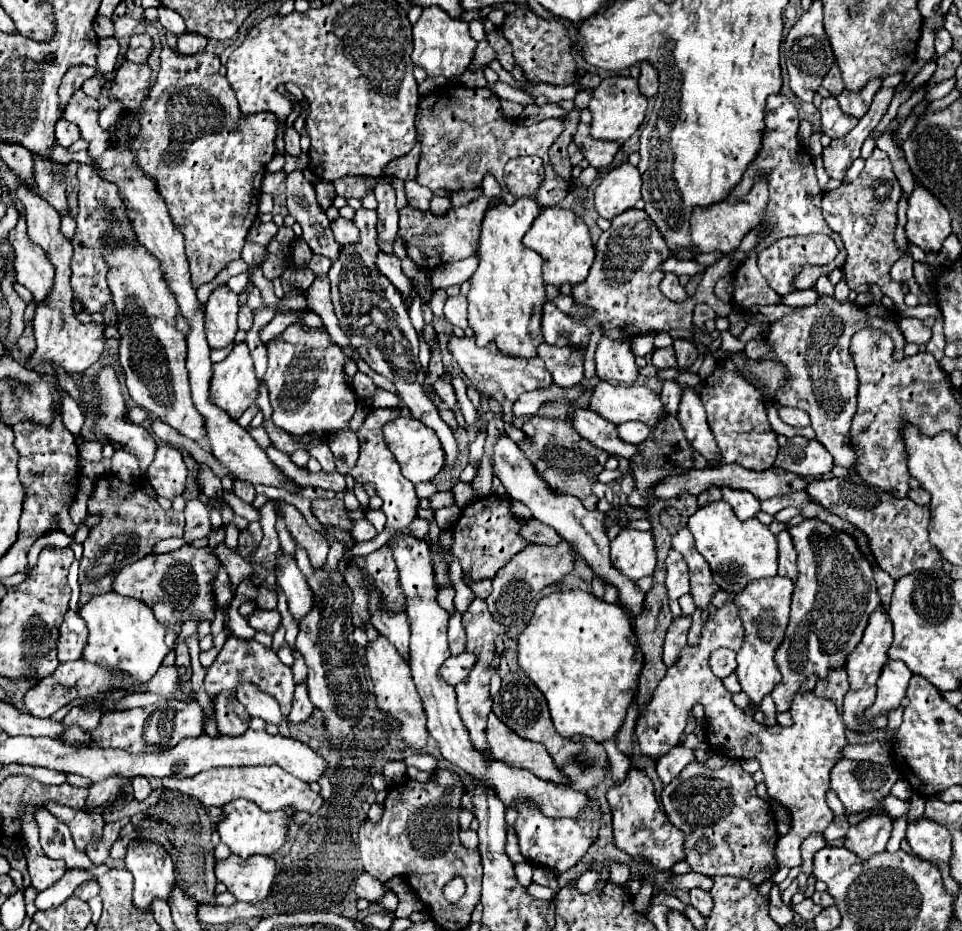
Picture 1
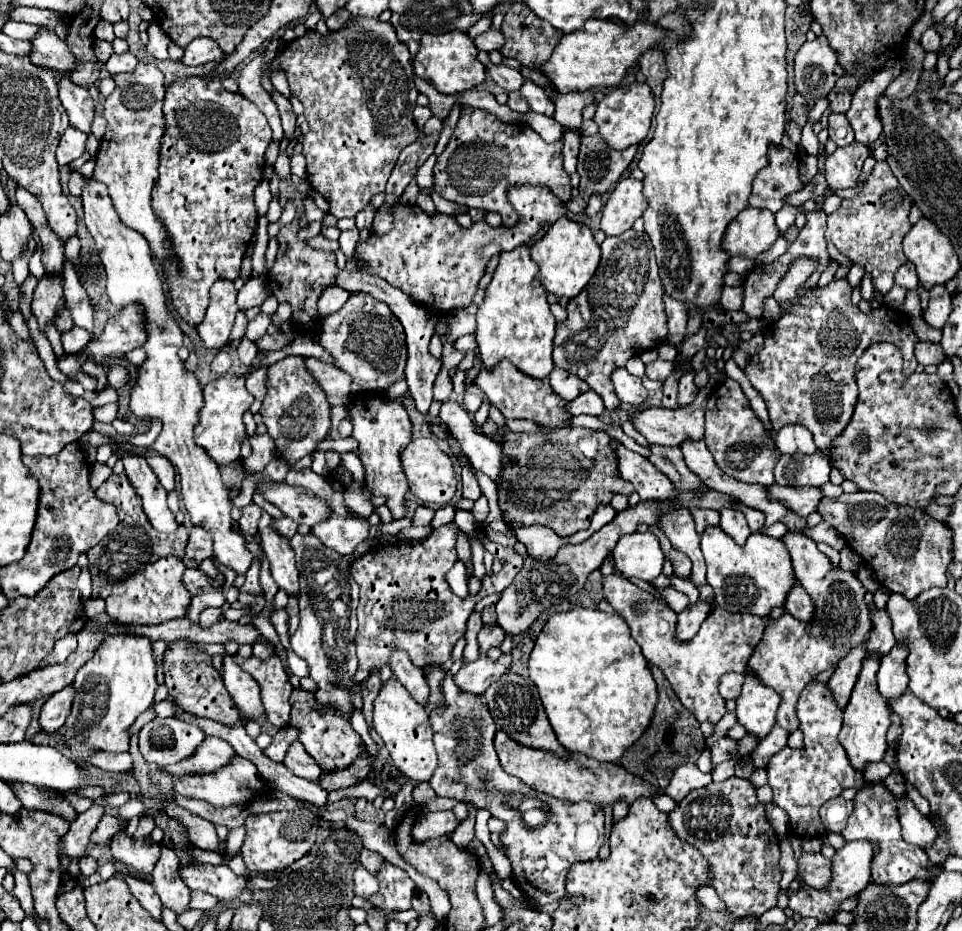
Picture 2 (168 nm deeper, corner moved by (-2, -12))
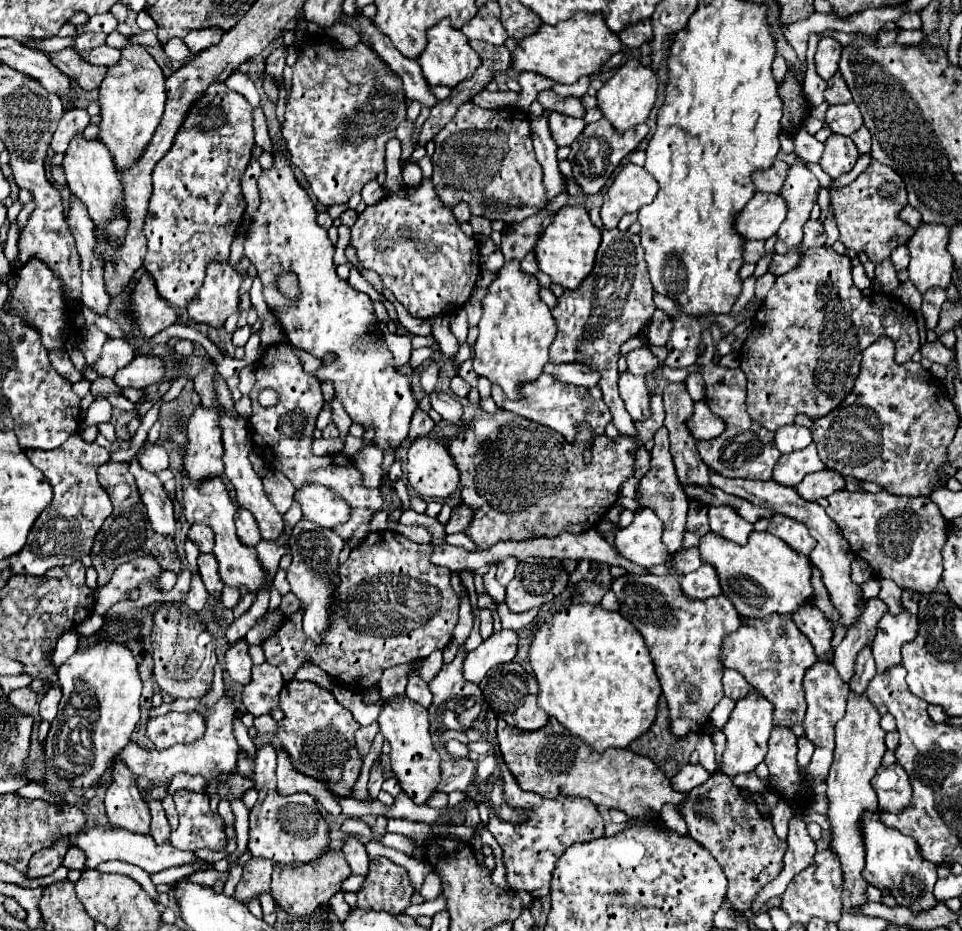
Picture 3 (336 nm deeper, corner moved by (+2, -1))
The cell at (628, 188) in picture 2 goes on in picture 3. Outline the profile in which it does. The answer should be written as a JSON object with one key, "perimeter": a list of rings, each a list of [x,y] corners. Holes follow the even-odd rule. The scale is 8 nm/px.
{"perimeter":[[[634,163],[622,167],[614,177],[608,193],[604,195],[602,221],[604,229],[616,229],[618,221],[626,213],[634,213],[648,205],[658,193],[658,181],[644,169]]]}

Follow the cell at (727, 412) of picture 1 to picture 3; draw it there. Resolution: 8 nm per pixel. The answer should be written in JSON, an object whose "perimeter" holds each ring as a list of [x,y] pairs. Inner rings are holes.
{"perimeter":[[[710,330],[702,334],[705,344],[705,353],[698,359],[698,365],[702,367],[702,377],[706,381],[706,403],[708,407],[720,415],[726,421],[726,433],[716,437],[714,441],[698,441],[698,453],[702,461],[710,467],[710,471],[722,475],[722,477],[740,477],[740,479],[752,479],[752,481],[770,481],[772,469],[780,457],[776,445],[774,445],[774,433],[758,425],[750,419],[746,413],[746,377],[742,369],[726,369],[720,365],[714,365],[714,343]]]}

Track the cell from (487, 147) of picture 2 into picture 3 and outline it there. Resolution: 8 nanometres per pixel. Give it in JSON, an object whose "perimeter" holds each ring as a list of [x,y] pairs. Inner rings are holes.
{"perimeter":[[[466,101],[458,107],[456,115],[444,129],[434,137],[436,151],[432,155],[434,177],[438,199],[444,207],[454,207],[466,203],[472,215],[486,217],[488,221],[504,221],[506,225],[524,221],[536,215],[546,199],[546,189],[542,189],[542,167],[534,157],[534,147],[530,141],[530,121],[520,109],[480,109],[472,101]]]}

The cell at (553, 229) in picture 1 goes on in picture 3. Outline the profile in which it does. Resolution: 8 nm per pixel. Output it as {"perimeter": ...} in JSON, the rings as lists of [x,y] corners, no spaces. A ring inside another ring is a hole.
{"perimeter":[[[564,205],[558,211],[556,219],[546,227],[544,235],[538,239],[536,257],[540,269],[552,279],[552,283],[558,283],[564,289],[574,291],[590,275],[598,247],[600,247],[600,229],[592,225],[588,211],[582,205]]]}

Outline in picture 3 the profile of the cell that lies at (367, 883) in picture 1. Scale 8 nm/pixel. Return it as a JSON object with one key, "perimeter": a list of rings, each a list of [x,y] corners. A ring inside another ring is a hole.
{"perimeter":[[[346,839],[342,845],[342,851],[346,855],[346,861],[352,869],[352,873],[356,875],[366,875],[368,873],[368,855],[366,855],[366,847],[358,841],[358,839]]]}

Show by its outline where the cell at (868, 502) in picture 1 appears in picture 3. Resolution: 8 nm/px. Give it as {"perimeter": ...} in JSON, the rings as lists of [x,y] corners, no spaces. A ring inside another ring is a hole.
{"perimeter":[[[834,493],[826,513],[840,527],[852,553],[868,561],[880,579],[892,579],[900,589],[932,593],[942,575],[942,545],[946,519],[928,497],[898,497],[880,493]]]}

